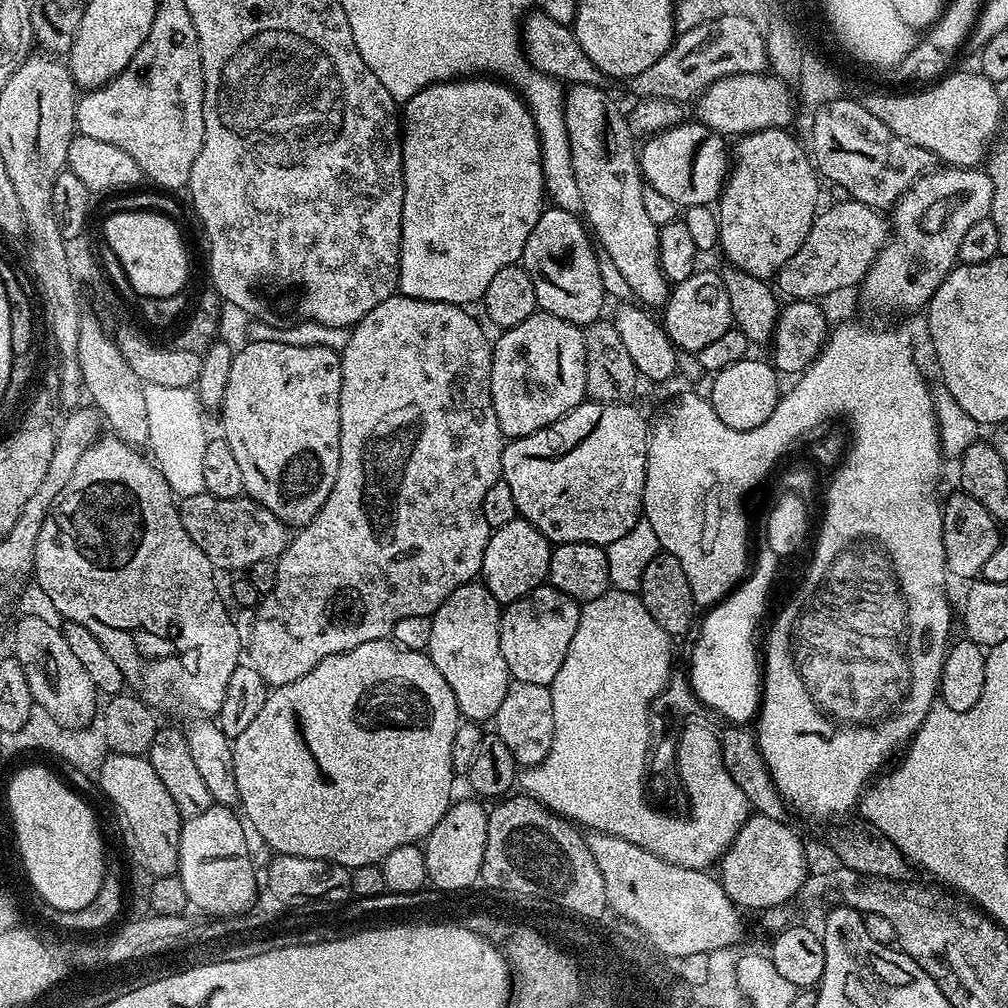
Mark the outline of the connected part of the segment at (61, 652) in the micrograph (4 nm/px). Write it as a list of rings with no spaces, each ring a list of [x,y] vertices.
[[[26,616],[14,630],[14,658],[24,667],[33,703],[44,707],[67,727],[83,727],[93,721],[98,710],[98,693],[90,674],[75,657],[63,631],[40,616]]]

